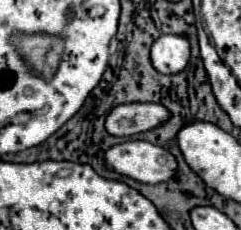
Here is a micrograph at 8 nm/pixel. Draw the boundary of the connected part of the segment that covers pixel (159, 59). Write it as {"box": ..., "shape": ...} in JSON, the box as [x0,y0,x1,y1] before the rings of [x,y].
{"box":[152,35,190,75],"shape":[[[162,35],[152,45],[152,65],[166,75],[186,69],[190,61],[190,41],[182,35]]]}

